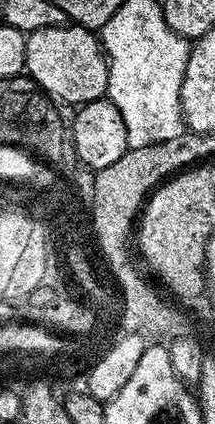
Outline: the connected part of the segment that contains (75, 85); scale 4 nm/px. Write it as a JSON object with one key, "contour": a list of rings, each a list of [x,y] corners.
{"contour":[[[67,22],[27,35],[26,72],[55,101],[81,106],[106,96],[110,65],[99,37],[91,29]]]}

